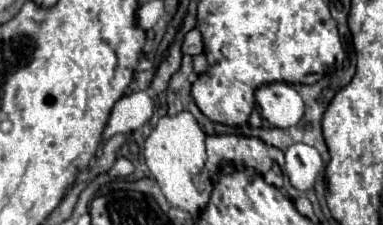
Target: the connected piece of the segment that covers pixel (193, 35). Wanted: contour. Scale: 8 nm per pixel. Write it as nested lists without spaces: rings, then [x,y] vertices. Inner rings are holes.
[[[198,28],[190,30],[184,38],[184,44],[182,44],[182,52],[188,54],[188,56],[196,56],[202,52],[202,34]]]

